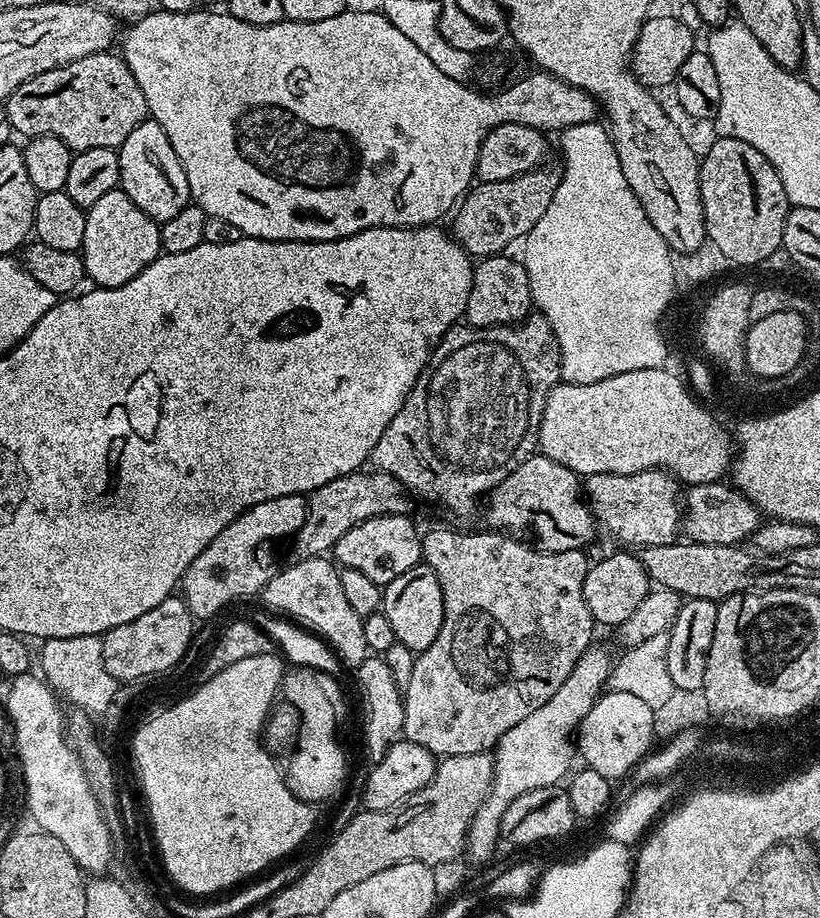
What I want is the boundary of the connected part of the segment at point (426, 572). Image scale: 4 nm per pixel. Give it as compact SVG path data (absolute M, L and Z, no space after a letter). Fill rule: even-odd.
M421 562L406 570L406 574L398 574L394 582L383 585L382 611L394 629L396 642L408 647L415 654L434 646L434 638L438 638L438 630L442 630L444 617L442 586L438 586L434 570Z

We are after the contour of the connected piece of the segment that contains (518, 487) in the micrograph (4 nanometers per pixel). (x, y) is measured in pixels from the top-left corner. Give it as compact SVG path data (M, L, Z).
M533 454L522 466L514 469L487 497L488 524L492 530L516 530L512 528L532 528L536 535L535 543L545 552L565 552L566 550L587 549L587 544L598 533L598 525L591 508L582 499L582 480L574 470L554 462L549 456Z

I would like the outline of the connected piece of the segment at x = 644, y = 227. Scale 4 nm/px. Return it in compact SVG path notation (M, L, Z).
M591 120L582 122L578 126L570 126L559 133L560 148L564 151L564 164L562 163L562 175L558 182L558 190L554 190L554 198L550 198L550 206L542 213L542 218L534 222L528 235L522 241L524 256L522 263L528 281L530 282L530 294L535 311L550 322L550 330L554 330L554 338L558 342L560 351L560 374L565 384L589 384L610 378L614 374L622 374L630 370L642 370L643 368L663 368L668 356L668 348L664 345L664 336L661 325L655 323L656 316L661 314L661 309L666 309L666 302L671 301L675 290L672 289L671 269L668 258L665 255L664 244L661 244L662 234L654 230L650 218L646 218L646 210L638 202L634 190L630 190L630 182L626 182L626 174L622 174L622 162L618 162L616 147L612 141L609 129L603 123Z

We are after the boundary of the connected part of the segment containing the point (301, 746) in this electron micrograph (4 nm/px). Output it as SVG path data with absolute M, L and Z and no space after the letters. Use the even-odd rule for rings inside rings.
M295 667L281 681L281 695L290 699L298 712L300 728L294 752L285 767L288 788L299 800L318 804L334 797L348 782L346 758L338 744L338 720L330 692L338 688L333 675L312 668Z

